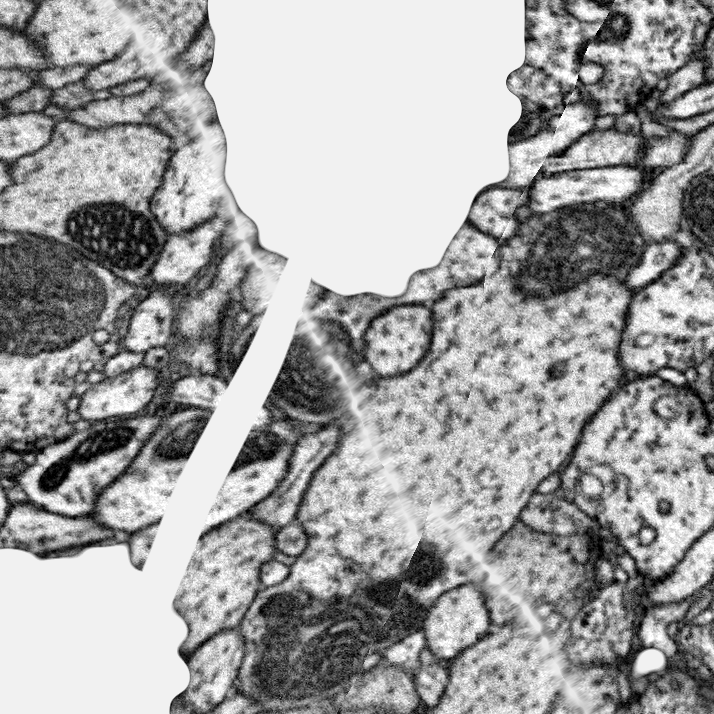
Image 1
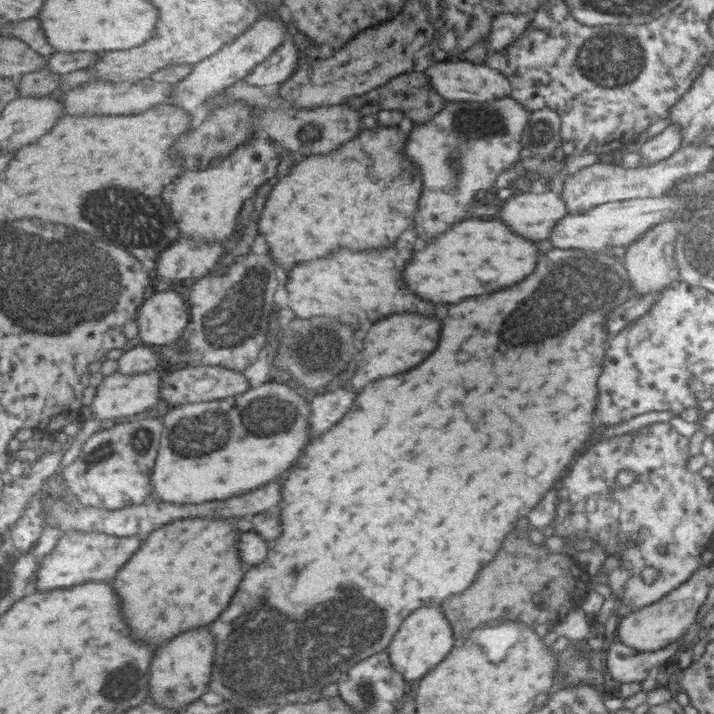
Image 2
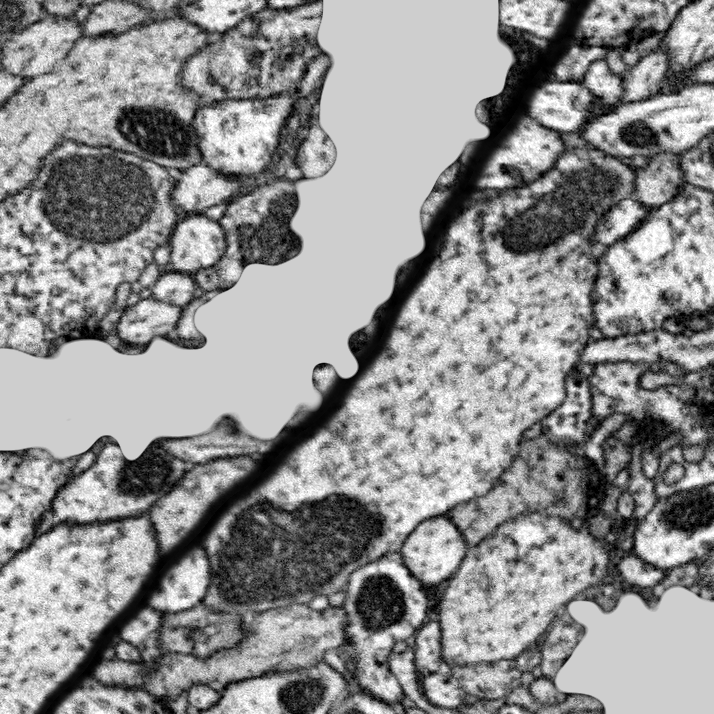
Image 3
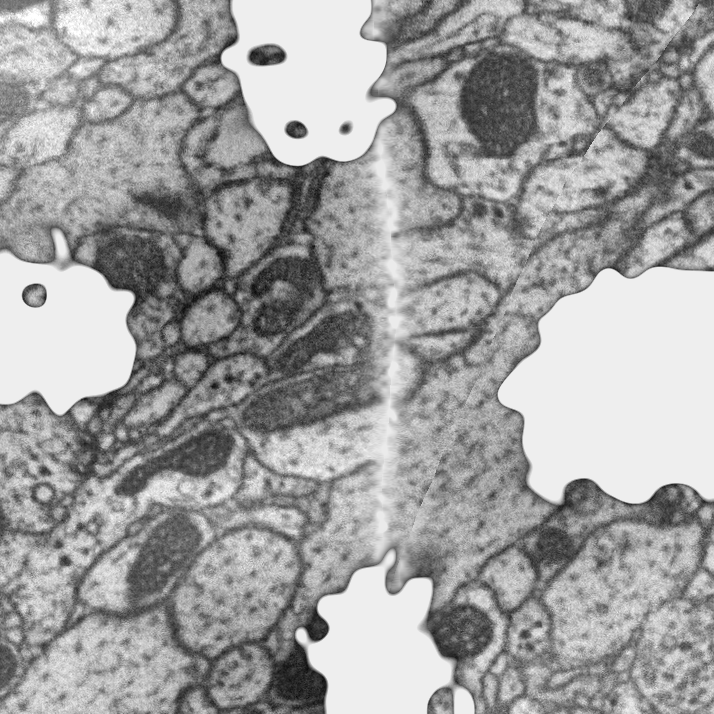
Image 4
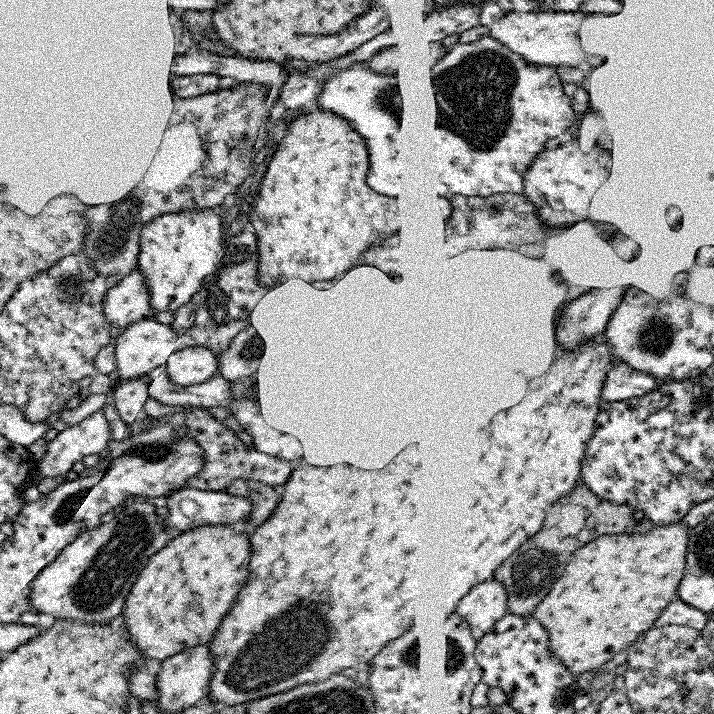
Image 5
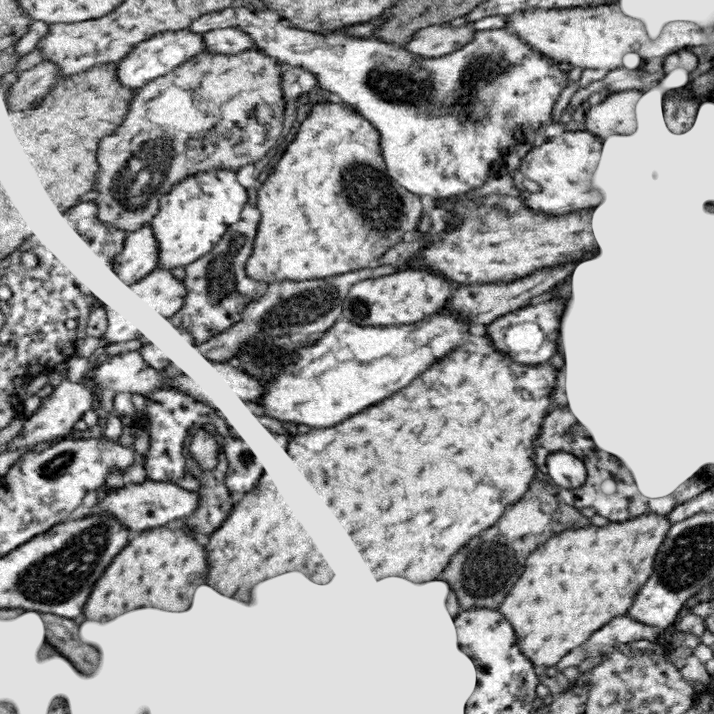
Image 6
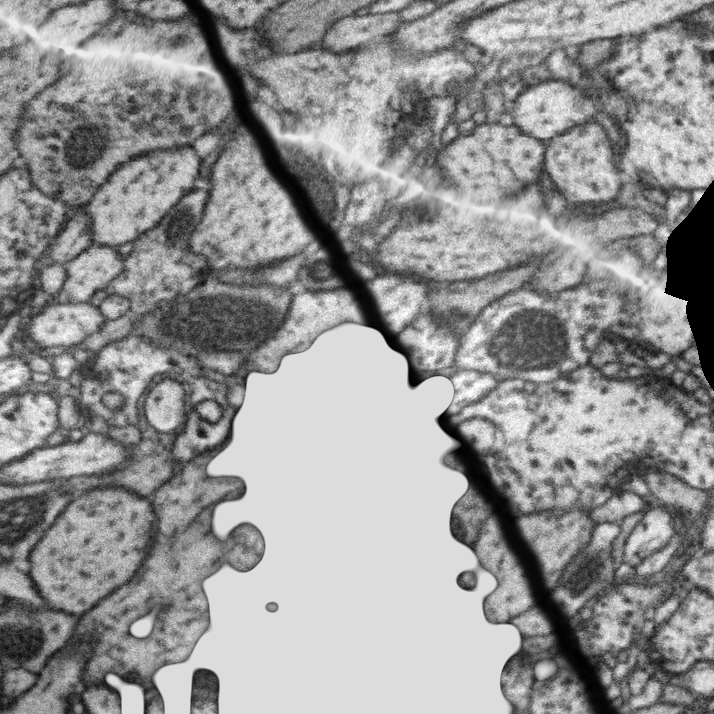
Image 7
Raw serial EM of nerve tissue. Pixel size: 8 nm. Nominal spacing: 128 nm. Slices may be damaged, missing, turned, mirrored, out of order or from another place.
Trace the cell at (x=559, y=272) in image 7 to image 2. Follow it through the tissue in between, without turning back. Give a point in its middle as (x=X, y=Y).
(x=652, y=265)

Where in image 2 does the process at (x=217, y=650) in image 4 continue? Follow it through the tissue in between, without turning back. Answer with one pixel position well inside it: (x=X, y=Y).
(x=185, y=578)

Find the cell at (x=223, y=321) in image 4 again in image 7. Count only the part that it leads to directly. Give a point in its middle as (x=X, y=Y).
(x=90, y=274)

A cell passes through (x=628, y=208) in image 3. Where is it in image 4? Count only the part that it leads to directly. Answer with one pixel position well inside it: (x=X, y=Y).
(x=667, y=238)

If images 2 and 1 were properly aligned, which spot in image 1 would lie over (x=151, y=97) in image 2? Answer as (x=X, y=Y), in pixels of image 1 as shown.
(x=121, y=112)

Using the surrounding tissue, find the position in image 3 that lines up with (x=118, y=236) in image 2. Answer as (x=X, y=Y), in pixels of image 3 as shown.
(x=159, y=154)

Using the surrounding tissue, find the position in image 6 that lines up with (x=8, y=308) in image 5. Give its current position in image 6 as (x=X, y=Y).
(x=11, y=262)

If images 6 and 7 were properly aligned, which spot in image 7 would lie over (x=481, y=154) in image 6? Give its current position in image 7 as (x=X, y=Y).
(x=387, y=147)

